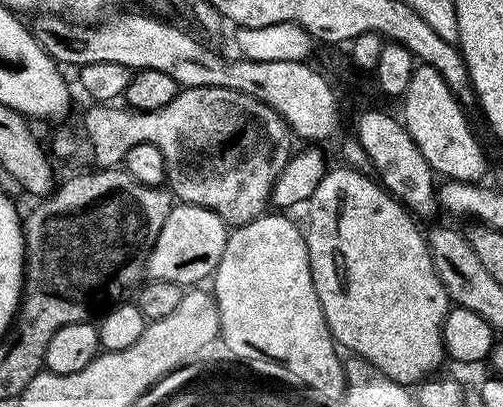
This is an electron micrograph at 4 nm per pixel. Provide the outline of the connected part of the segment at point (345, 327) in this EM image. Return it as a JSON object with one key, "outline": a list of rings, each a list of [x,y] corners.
{"outline":[[[339,166],[333,170],[325,171],[322,182],[318,182],[318,190],[308,199],[308,228],[306,224],[306,239],[308,241],[308,261],[312,271],[312,285],[318,294],[318,302],[322,306],[322,314],[326,318],[328,328],[332,332],[332,339],[345,353],[353,357],[370,362],[384,376],[389,376],[394,382],[405,386],[416,386],[425,378],[431,377],[432,372],[443,360],[446,360],[444,350],[444,319],[448,316],[450,301],[448,291],[442,286],[442,278],[434,270],[432,255],[428,249],[428,236],[420,233],[417,221],[411,212],[381,186],[371,175],[357,170],[351,166]]]}

